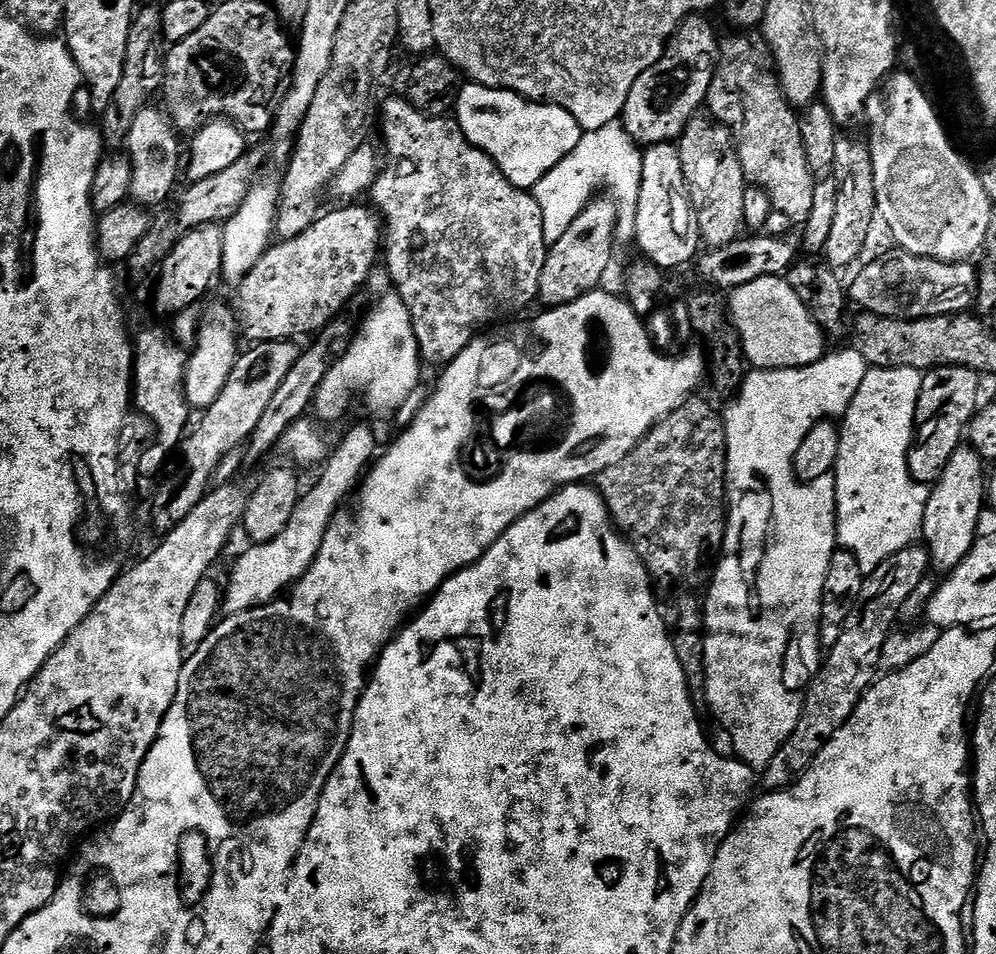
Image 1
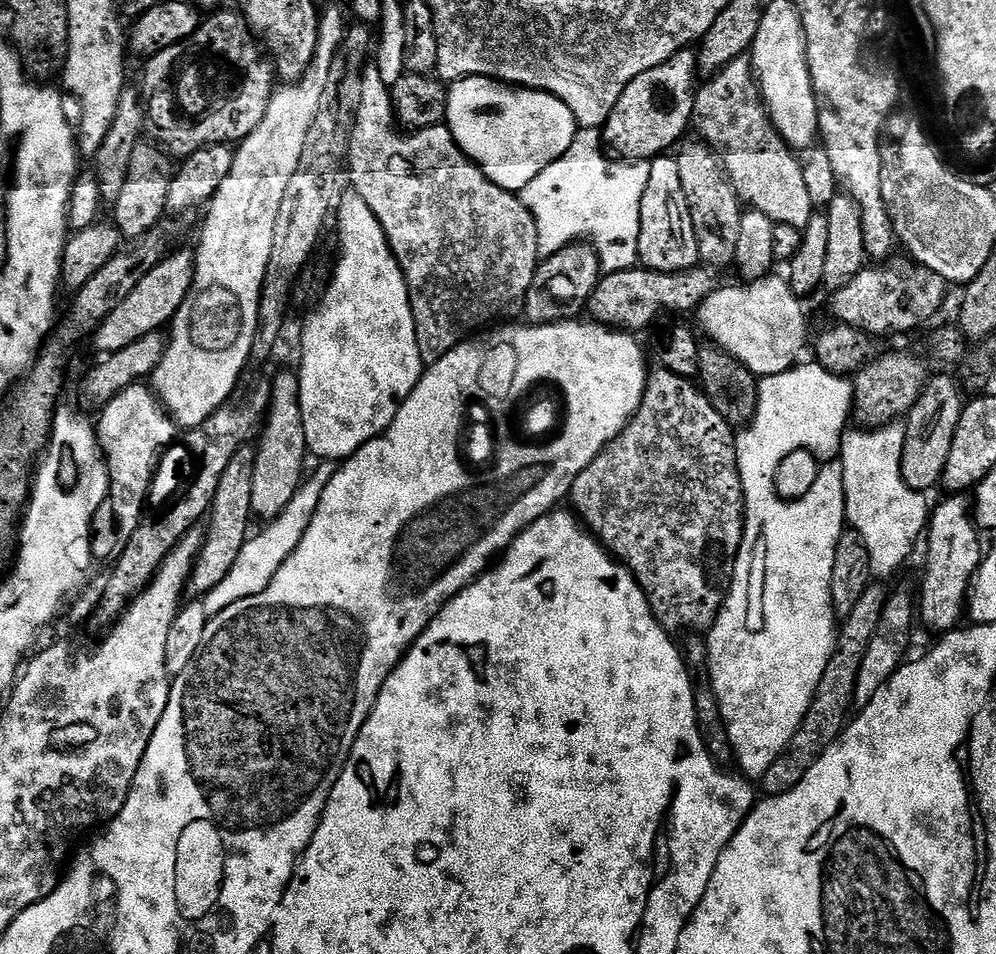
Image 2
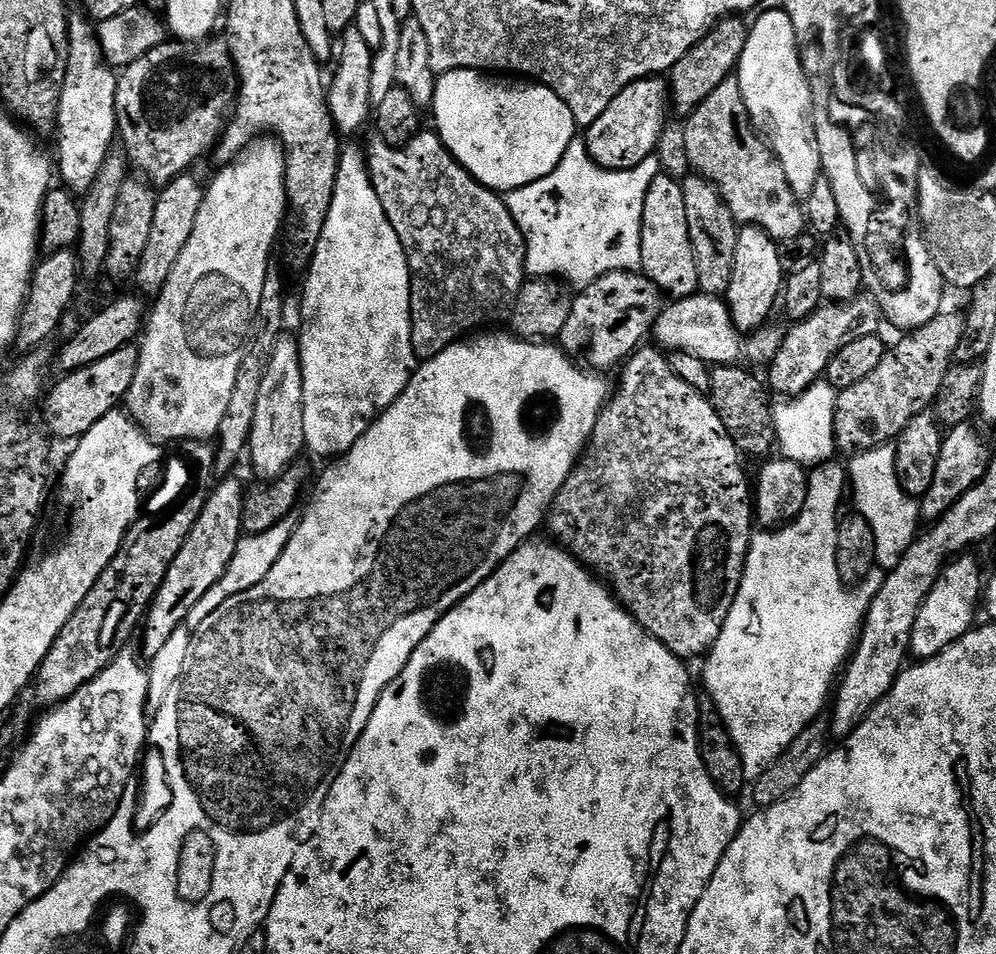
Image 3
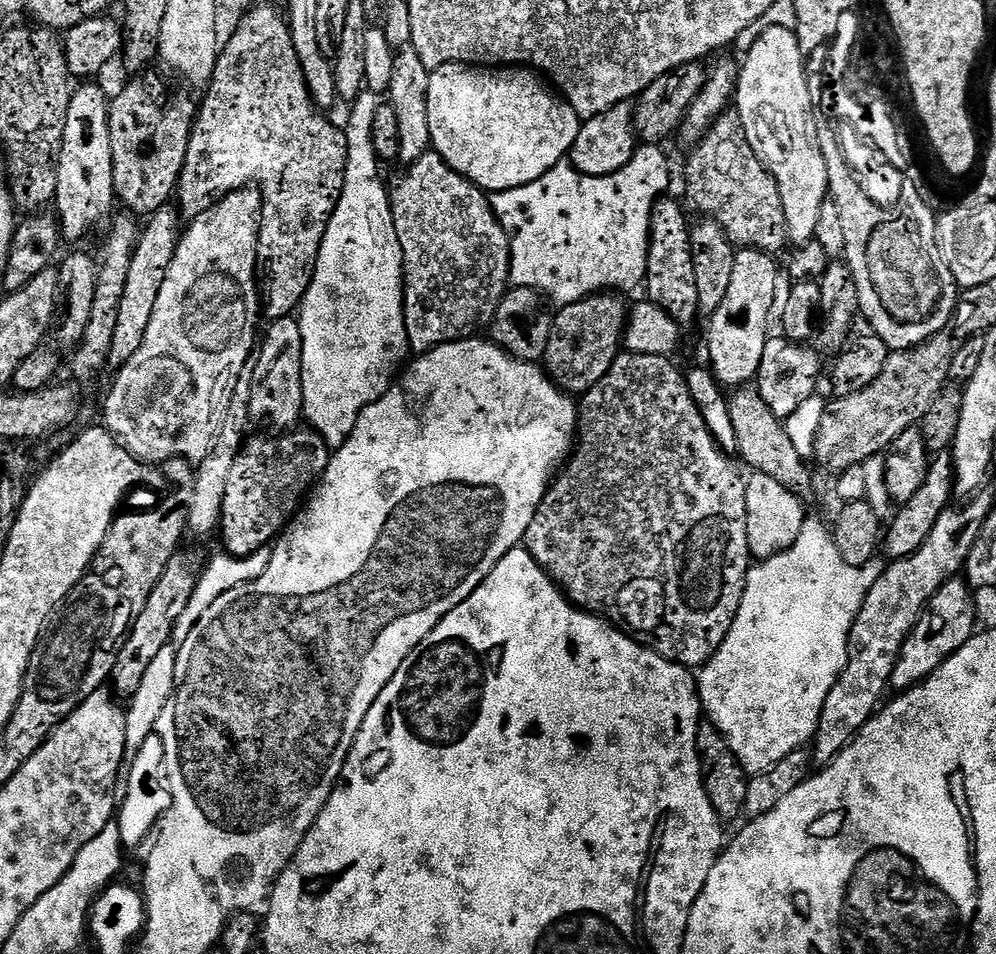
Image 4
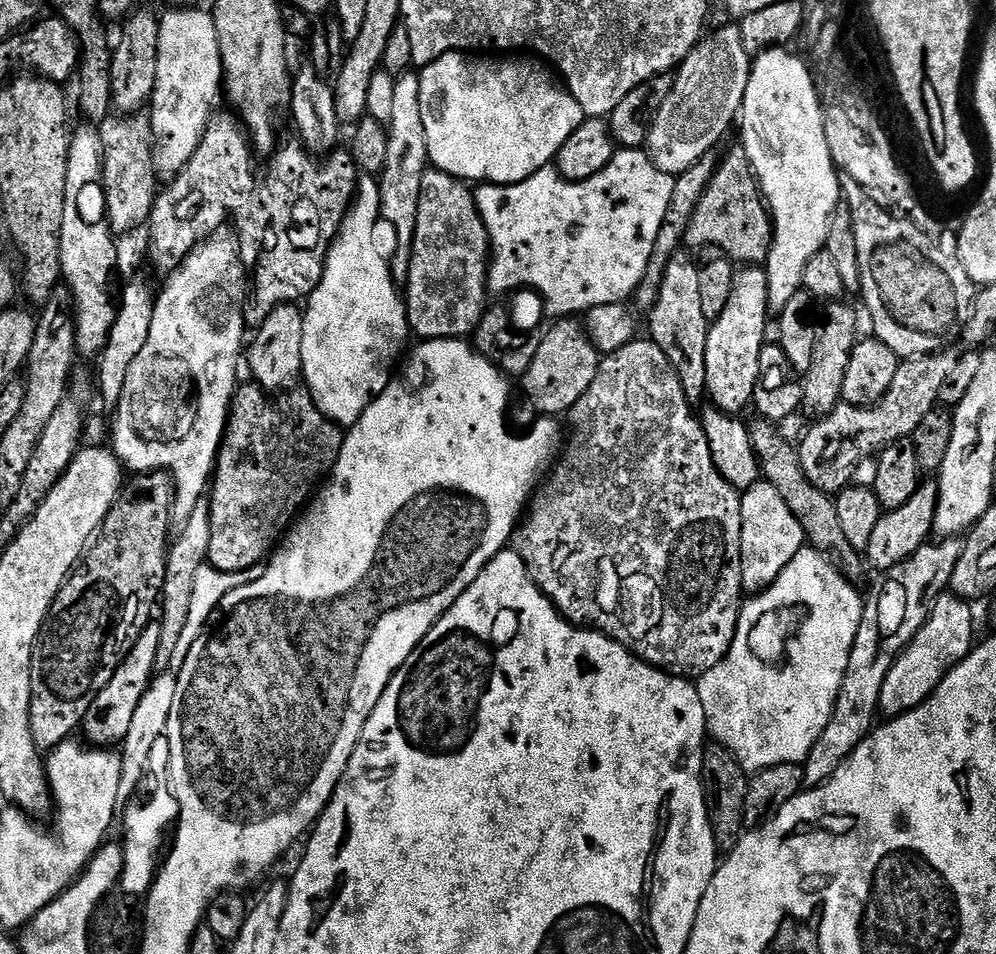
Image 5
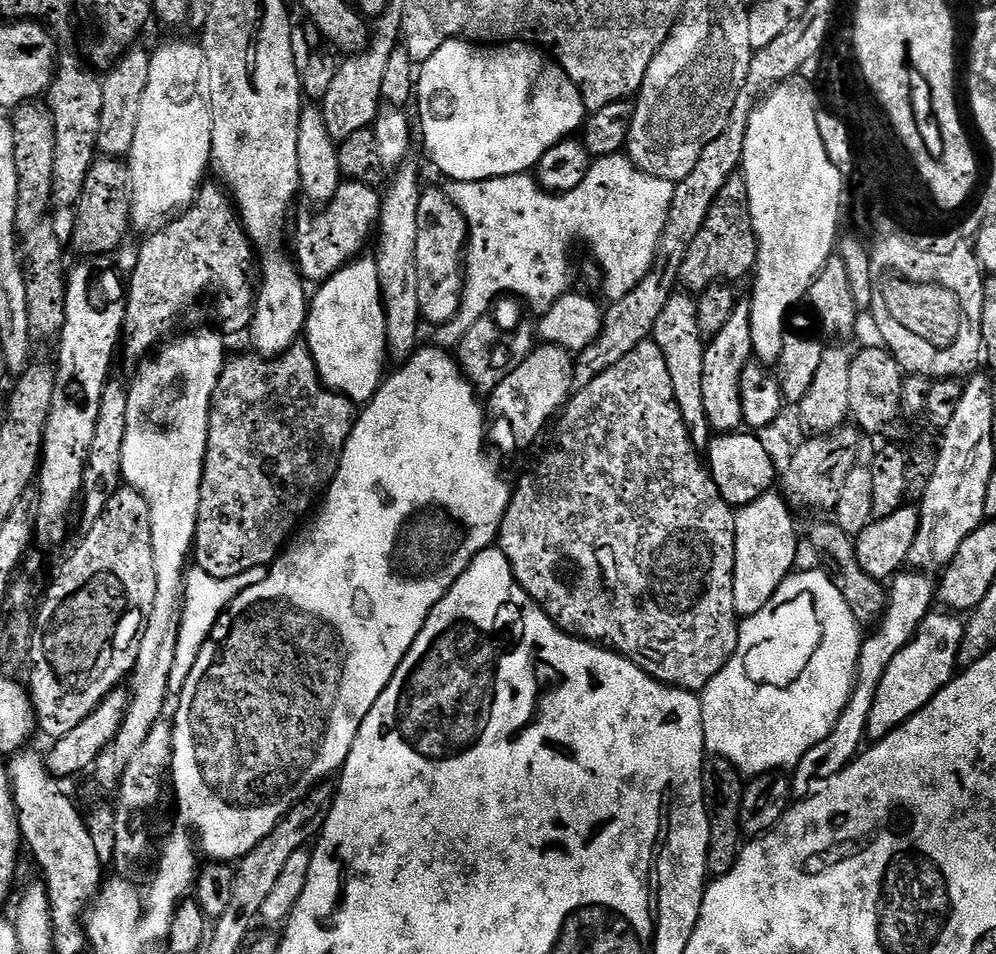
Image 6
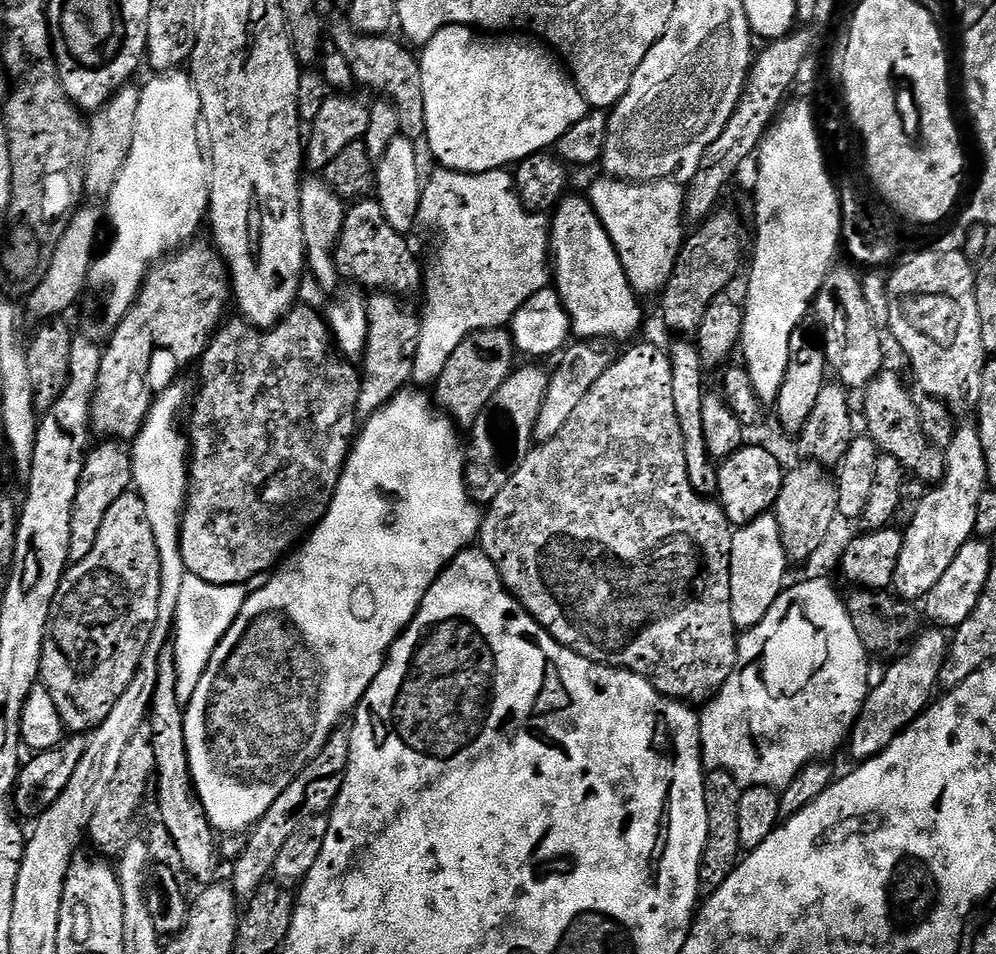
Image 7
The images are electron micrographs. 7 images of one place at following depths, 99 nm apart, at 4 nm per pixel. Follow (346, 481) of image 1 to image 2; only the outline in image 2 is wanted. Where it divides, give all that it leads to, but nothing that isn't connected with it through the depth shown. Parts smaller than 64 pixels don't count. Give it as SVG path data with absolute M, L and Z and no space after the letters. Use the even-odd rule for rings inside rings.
M322 462L318 466L314 474L311 473L296 491L294 498L286 506L286 510L276 520L265 525L265 529L260 534L251 535L245 541L230 573L226 574L226 578L204 597L202 603L209 616L215 615L226 606L230 606L242 598L252 597L254 594L260 593L273 580L273 576L281 568L282 562L297 548L302 534L308 529L313 512L321 500L322 492L335 472L335 467L331 463Z

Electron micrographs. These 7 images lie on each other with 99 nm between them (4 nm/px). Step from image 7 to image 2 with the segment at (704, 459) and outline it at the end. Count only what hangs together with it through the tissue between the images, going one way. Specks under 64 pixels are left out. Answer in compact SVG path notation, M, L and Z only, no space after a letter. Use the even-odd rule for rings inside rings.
M675 155L657 156L650 163L650 182L646 182L646 194L642 194L638 254L639 263L654 272L686 272L700 264L698 238L686 206L686 194L682 194Z

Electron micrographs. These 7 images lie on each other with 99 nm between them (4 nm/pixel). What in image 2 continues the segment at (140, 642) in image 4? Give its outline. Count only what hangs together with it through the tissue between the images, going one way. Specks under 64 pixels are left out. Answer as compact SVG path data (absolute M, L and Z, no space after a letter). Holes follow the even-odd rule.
M242 446L236 451L234 458L230 458L230 462L226 465L222 479L218 481L218 490L214 494L210 515L206 520L204 544L200 547L200 552L196 555L196 565L188 576L186 592L189 597L204 598L226 578L249 535L248 520L253 519L250 494L254 486L256 448L248 447Z

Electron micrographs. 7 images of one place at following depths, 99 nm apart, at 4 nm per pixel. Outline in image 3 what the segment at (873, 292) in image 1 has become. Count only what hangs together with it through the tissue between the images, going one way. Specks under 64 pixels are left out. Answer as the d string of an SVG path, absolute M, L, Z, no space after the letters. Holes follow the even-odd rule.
M868 294L855 296L852 300L825 303L814 314L810 314L810 318L793 323L792 329L787 329L784 332L784 340L778 346L778 354L774 354L774 358L766 368L768 371L768 376L766 375L767 387L775 395L777 392L780 398L801 396L811 384L817 383L827 373L829 362L834 358L834 354L838 354L838 350L842 350L842 346L846 346L863 336L877 335L881 331L879 329L880 324L882 325L880 308L872 296Z

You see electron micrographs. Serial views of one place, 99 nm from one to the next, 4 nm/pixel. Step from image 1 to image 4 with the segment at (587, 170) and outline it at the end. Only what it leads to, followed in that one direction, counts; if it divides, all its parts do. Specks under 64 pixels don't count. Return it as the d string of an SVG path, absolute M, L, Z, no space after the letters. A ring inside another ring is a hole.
M641 143L637 147L634 158L630 158L630 162L626 162L626 166L622 166L622 170L609 176L584 176L571 163L561 162L554 165L545 176L534 182L510 190L491 193L492 209L506 230L512 251L512 265L508 275L511 287L533 288L534 291L543 294L547 299L549 296L556 306L563 306L585 300L588 296L599 294L605 290L624 290L620 288L632 288L635 284L643 285L648 275L648 237L652 230L652 208L656 201L667 193L664 191L668 188L668 160L664 157L662 149L663 147L654 144Z

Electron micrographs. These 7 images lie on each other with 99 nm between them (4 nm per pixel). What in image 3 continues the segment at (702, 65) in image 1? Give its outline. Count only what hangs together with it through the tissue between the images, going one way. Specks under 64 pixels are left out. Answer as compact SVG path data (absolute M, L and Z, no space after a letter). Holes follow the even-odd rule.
M659 75L646 80L636 80L626 86L602 110L602 118L595 120L583 133L584 145L590 158L599 168L608 168L611 172L630 170L638 166L645 158L657 151L660 139L664 136L664 123L670 116L670 84Z

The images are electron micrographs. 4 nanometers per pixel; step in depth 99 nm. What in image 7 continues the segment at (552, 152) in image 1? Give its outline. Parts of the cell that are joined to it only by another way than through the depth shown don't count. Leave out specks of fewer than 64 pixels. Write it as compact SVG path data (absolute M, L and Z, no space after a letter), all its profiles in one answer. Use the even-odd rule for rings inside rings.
M455 24L438 30L438 34L423 45L418 59L424 98L424 135L439 167L453 168L455 172L507 169L530 154L551 149L574 122L590 111L561 61L543 43L523 40L520 36L523 35L485 34L464 24Z

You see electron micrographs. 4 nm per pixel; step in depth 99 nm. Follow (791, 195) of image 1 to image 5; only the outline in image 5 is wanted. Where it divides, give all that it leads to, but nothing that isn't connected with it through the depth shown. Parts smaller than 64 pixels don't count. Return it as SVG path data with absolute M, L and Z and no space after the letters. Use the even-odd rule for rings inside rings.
M736 146L725 154L716 165L716 173L702 194L702 202L698 202L698 210L694 210L694 218L690 218L690 226L684 235L684 244L692 248L717 248L717 253L740 266L760 266L767 261L772 249L772 218L768 205L761 193L760 184L752 169L750 158L742 146Z

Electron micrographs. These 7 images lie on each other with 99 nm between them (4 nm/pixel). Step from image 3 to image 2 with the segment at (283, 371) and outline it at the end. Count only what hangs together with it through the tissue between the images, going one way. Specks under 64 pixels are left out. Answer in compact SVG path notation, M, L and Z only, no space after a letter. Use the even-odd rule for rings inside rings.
M295 371L280 372L271 377L270 383L272 396L268 399L266 415L259 429L260 444L256 448L254 486L250 494L252 515L261 516L264 522L276 520L286 510L305 479L304 456L309 455L306 430L302 426L299 375Z

